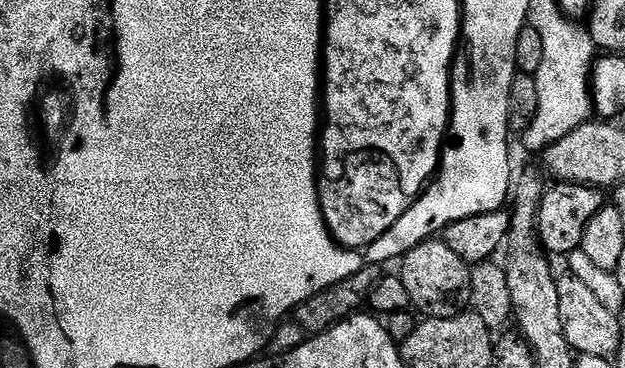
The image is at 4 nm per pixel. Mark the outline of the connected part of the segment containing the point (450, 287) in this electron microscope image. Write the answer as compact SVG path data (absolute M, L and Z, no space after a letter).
M442 240L417 244L417 248L403 255L401 265L401 277L411 298L411 306L420 315L428 318L452 318L468 309L471 300L471 266Z

